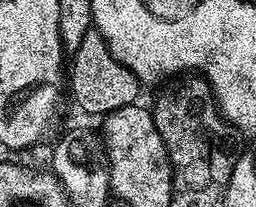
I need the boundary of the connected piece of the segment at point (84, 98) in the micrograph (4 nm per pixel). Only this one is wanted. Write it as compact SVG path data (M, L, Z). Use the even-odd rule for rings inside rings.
M90 31L82 38L78 50L70 53L70 63L66 68L66 88L70 93L70 100L77 104L84 112L92 116L103 118L114 110L122 110L122 106L130 106L141 99L142 85L114 54L110 54L110 46L106 46L106 38L98 31Z

